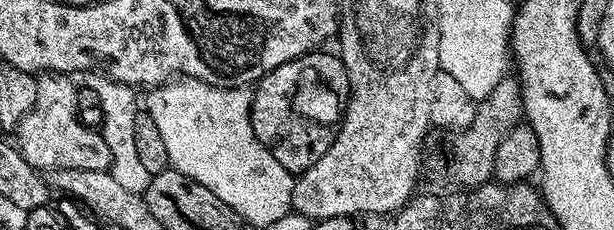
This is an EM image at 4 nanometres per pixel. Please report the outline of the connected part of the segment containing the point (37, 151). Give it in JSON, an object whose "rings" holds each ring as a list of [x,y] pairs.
{"rings":[[[47,73],[38,80],[39,92],[35,98],[35,104],[33,105],[31,111],[22,119],[17,128],[17,136],[19,135],[19,140],[17,140],[17,146],[19,151],[25,157],[25,161],[29,161],[29,165],[36,169],[42,169],[44,172],[54,171],[56,167],[61,169],[85,169],[86,171],[105,171],[110,168],[111,165],[111,154],[109,153],[109,147],[105,145],[102,134],[98,130],[87,127],[79,119],[79,97],[77,94],[77,83],[71,80],[72,76],[67,73]]]}

